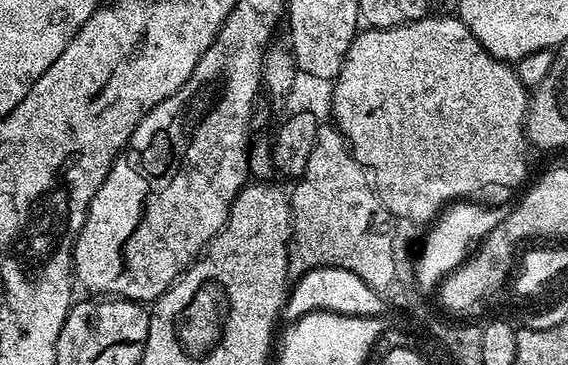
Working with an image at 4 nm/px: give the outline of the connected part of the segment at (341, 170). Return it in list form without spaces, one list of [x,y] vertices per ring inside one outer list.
[[[334,125],[320,126],[317,141],[313,145],[313,153],[309,153],[309,165],[305,165],[305,173],[298,176],[295,192],[290,192],[291,213],[298,224],[298,230],[291,232],[289,246],[294,250],[291,268],[301,276],[307,271],[319,267],[340,267],[361,277],[361,273],[389,273],[391,279],[391,230],[387,215],[379,207],[378,190],[373,186],[368,172],[356,161],[351,153],[351,146],[339,128]]]

